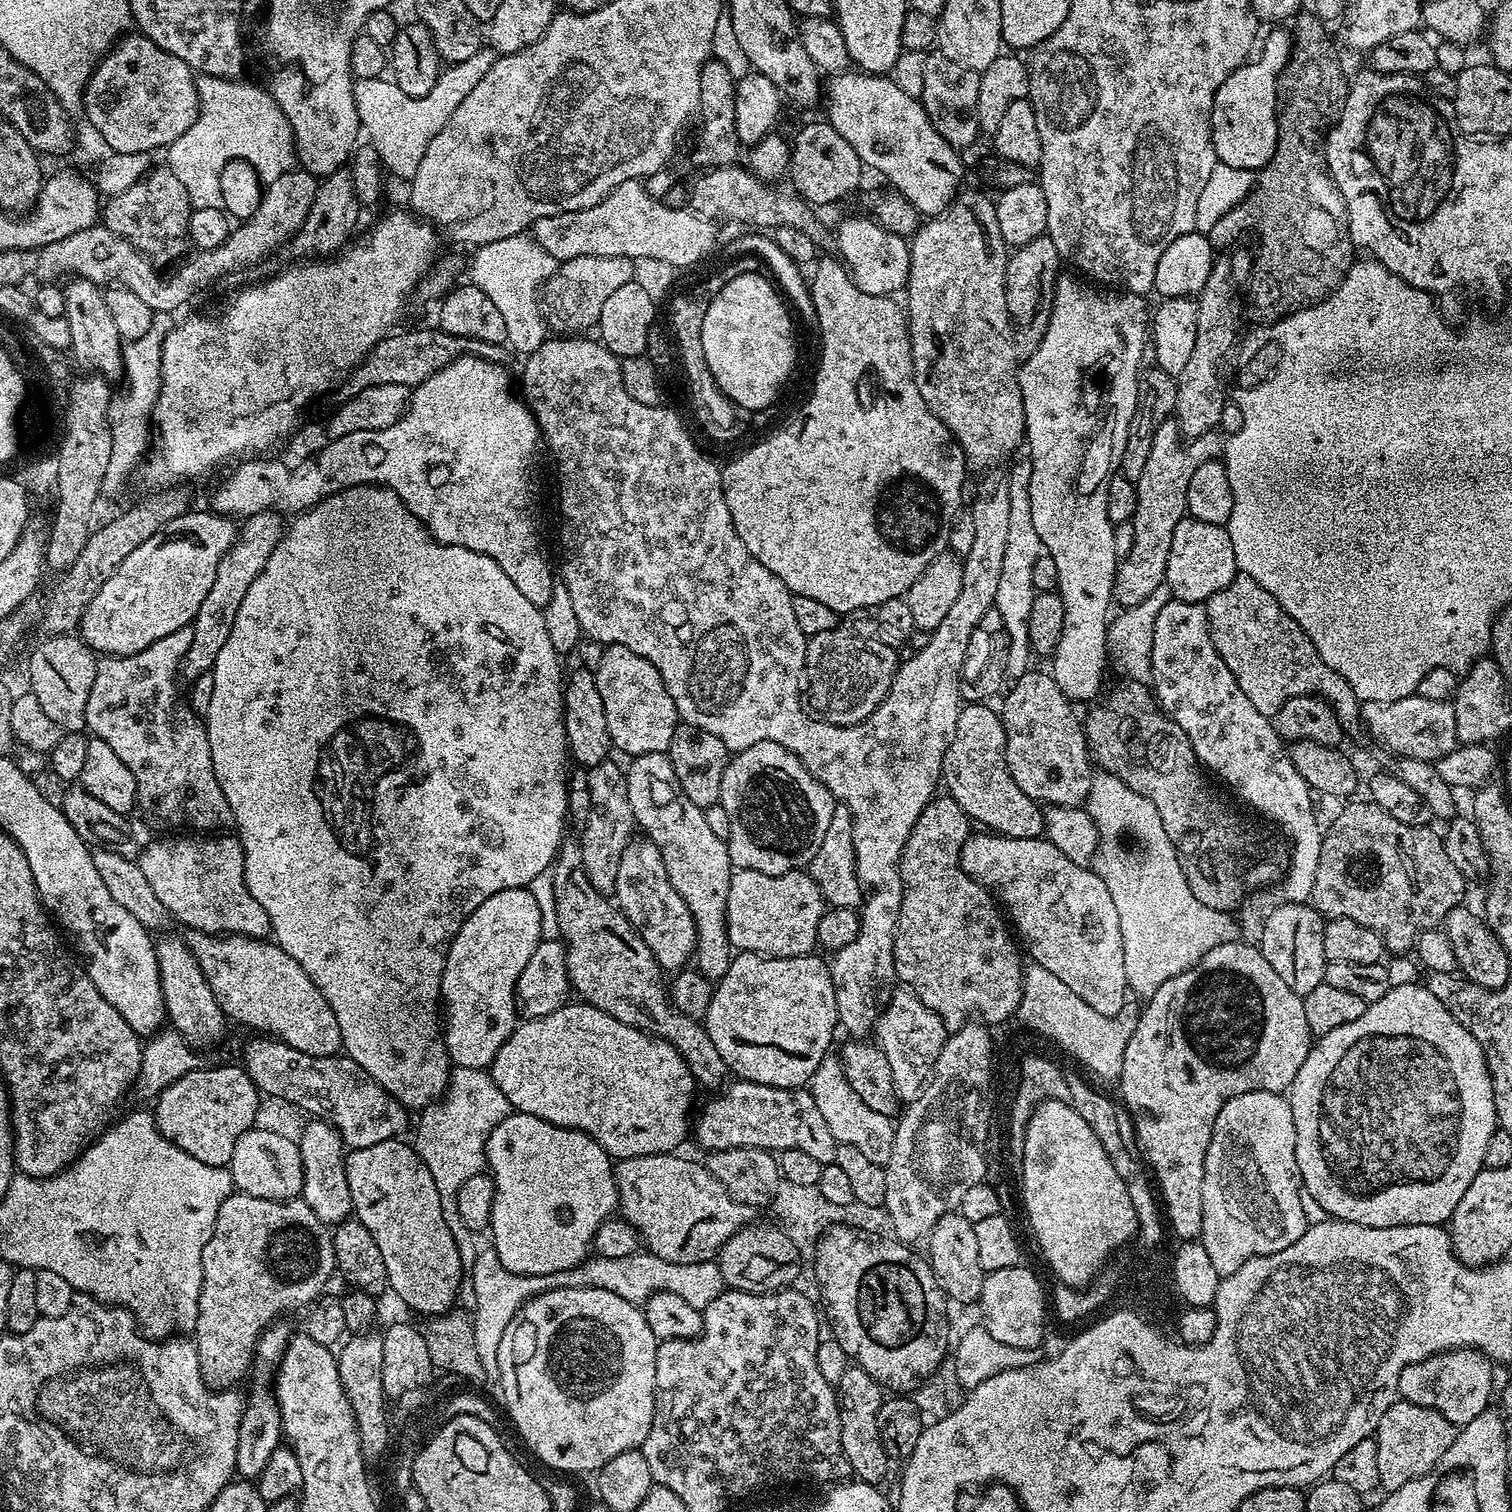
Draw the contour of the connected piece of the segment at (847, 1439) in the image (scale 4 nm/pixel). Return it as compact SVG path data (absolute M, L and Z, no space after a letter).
M850 1366L842 1374L836 1388L836 1401L840 1404L841 1442L843 1459L847 1461L851 1475L865 1484L879 1485L888 1472L890 1457L884 1450L884 1443L878 1434L878 1410L884 1405L885 1389L864 1368Z

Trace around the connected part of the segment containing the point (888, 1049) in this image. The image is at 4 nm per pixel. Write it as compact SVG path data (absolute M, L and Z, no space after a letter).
M897 987L892 993L892 1001L887 1004L874 1029L875 1043L884 1049L890 1062L890 1074L894 1074L894 1090L901 1101L911 1102L918 1098L918 1089L922 1085L925 1072L933 1058L938 1058L938 1050L950 1033L942 1018L934 1014L907 987Z

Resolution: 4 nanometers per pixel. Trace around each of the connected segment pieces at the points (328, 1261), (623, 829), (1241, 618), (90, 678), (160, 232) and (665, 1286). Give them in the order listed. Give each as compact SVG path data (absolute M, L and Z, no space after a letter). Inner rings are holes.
M243 1194L226 1197L222 1206L218 1206L218 1218L214 1222L210 1242L206 1242L202 1250L202 1286L194 1343L204 1383L209 1388L228 1390L236 1386L244 1375L247 1377L254 1364L256 1342L265 1328L273 1320L292 1314L288 1312L295 1308L307 1309L327 1289L324 1287L332 1272L334 1276L336 1271L336 1251L329 1225L318 1219L302 1198L267 1200ZM311 1240L316 1240L316 1248Z
M606 759L601 764L587 769L588 800L592 805L588 808L588 821L584 824L584 833L579 833L578 836L585 872L594 887L605 894L615 893L618 866L622 866L622 854L633 839L636 828L636 819L630 810L628 778L625 769L619 768L614 760Z
M1238 574L1230 586L1218 590L1218 594L1207 600L1206 607L1214 650L1218 650L1222 662L1230 666L1230 674L1234 674L1238 686L1242 686L1242 694L1250 698L1258 714L1272 718L1290 698L1318 696L1334 710L1344 729L1352 730L1355 724L1361 723L1362 701L1354 694L1350 682L1322 662L1306 630L1286 614L1278 598L1274 598L1270 590L1262 590L1254 578Z
M52 634L28 656L28 684L31 694L38 698L42 711L65 733L79 732L86 725L86 702L90 702L90 686L94 686L97 653L93 652L79 635Z
M167 166L153 167L147 176L122 194L111 197L102 208L103 227L109 228L153 262L183 257L189 251L188 227L194 201L188 197L188 184L178 182ZM108 204L108 205L106 205ZM184 252L184 253L183 253Z
M641 1250L624 1258L592 1256L576 1266L572 1272L573 1283L578 1286L602 1288L618 1294L632 1304L642 1304L654 1292L668 1291L678 1294L692 1308L703 1310L707 1304L724 1290L726 1281L715 1261L706 1263L670 1263L666 1259Z

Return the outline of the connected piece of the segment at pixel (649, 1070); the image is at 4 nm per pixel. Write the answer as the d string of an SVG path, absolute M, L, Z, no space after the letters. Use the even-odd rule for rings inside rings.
M569 1002L550 1014L528 1018L517 1023L515 1030L510 1034L510 1038L506 1038L506 1042L502 1042L502 1050L498 1050L498 1054L491 1062L490 1073L494 1084L502 1090L516 1112L524 1112L527 1116L537 1116L546 1122L556 1124L560 1128L576 1128L579 1132L594 1137L609 1154L620 1160L629 1160L635 1156L658 1156L675 1153L679 1149L676 1147L683 1142L684 1135L687 1132L689 1135L690 1116L688 1120L688 1111L692 1108L692 1091L698 1088L683 1054L671 1042L660 1036L653 1036L642 1029L631 1028L625 1022L620 1022L617 1018L611 1017L610 1014L596 1009L594 1005L585 1002L577 1003ZM628 1108L632 1108L632 1124L628 1124Z

